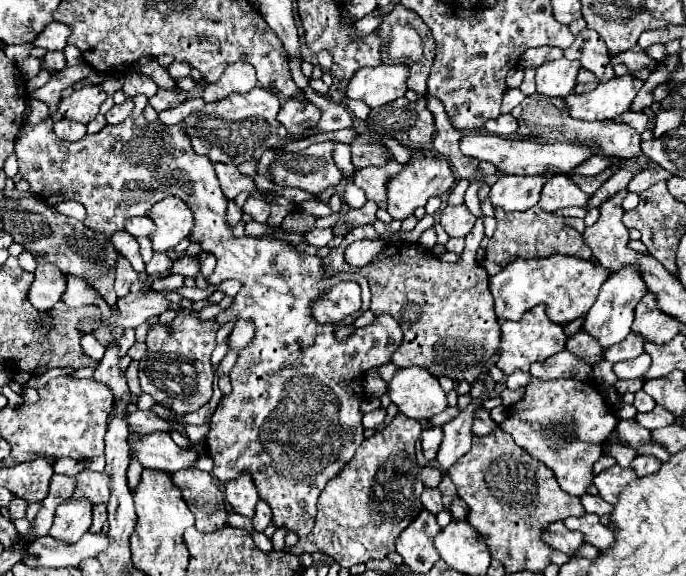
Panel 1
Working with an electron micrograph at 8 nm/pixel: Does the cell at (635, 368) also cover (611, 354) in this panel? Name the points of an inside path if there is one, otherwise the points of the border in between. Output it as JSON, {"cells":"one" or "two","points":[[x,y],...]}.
{"cells":"two","points":[[613,364],[620,363],[621,361],[636,359],[637,357],[639,357],[639,355],[642,355],[646,352]]}

